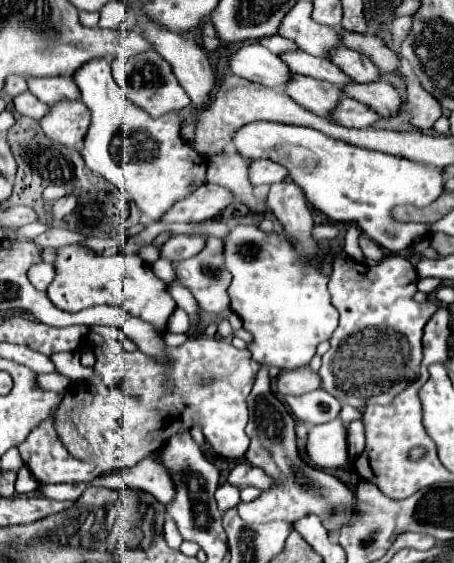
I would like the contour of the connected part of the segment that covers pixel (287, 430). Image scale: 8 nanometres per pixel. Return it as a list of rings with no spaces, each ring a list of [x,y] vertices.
[[[266,366],[258,370],[254,388],[246,404],[250,410],[250,422],[246,426],[246,434],[252,442],[244,458],[252,466],[258,466],[266,474],[270,474],[274,478],[274,488],[270,492],[260,494],[260,498],[248,504],[240,502],[238,504],[240,518],[248,524],[262,524],[262,522],[272,522],[272,520],[284,520],[284,522],[294,524],[306,514],[316,514],[322,518],[322,524],[326,526],[326,530],[332,530],[332,532],[340,530],[340,526],[344,526],[348,520],[350,506],[354,504],[354,492],[344,482],[334,478],[332,474],[310,468],[298,456],[294,418],[288,414],[286,406],[270,390],[270,374]]]

